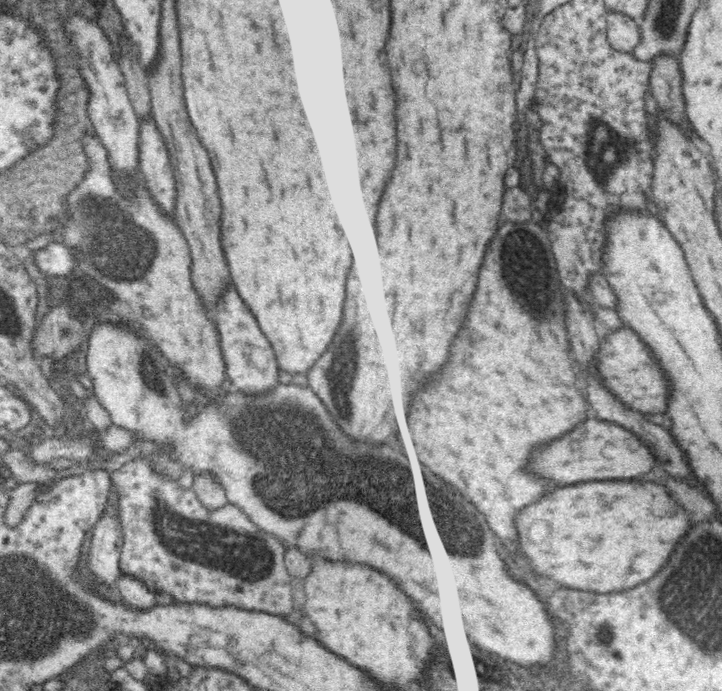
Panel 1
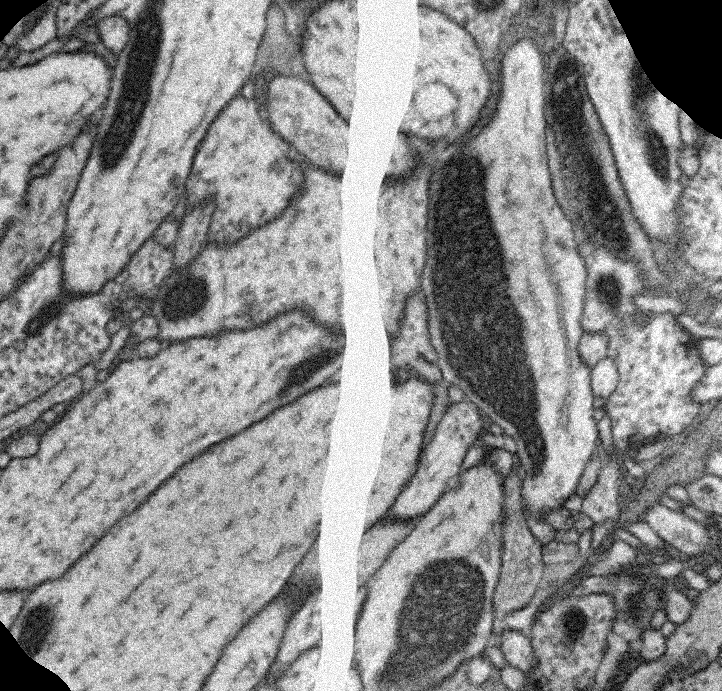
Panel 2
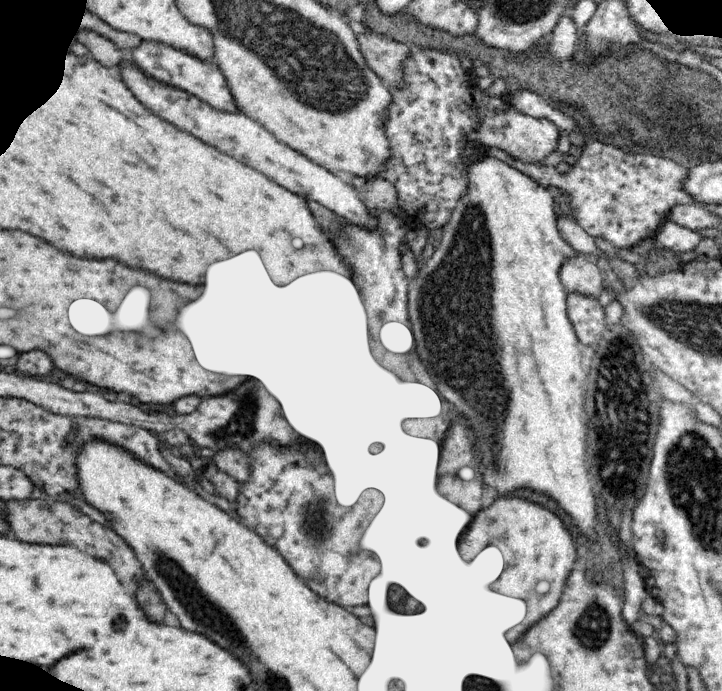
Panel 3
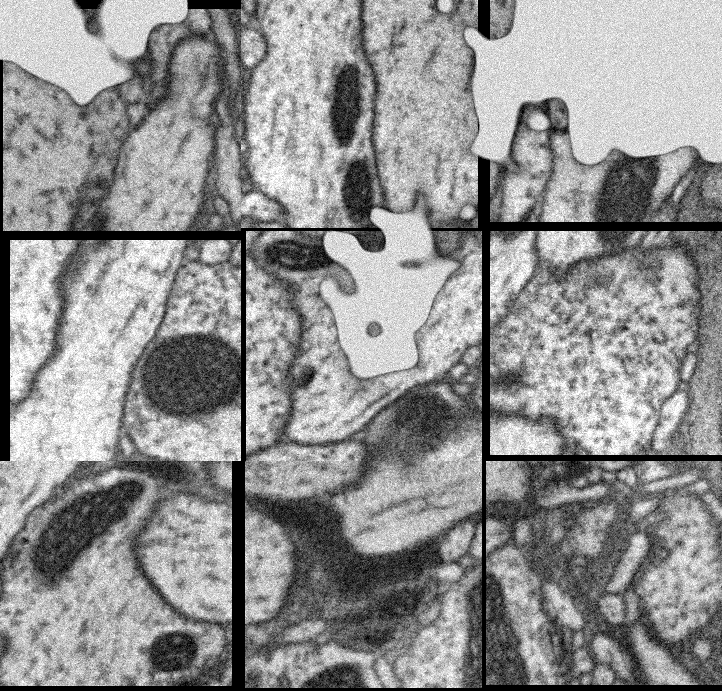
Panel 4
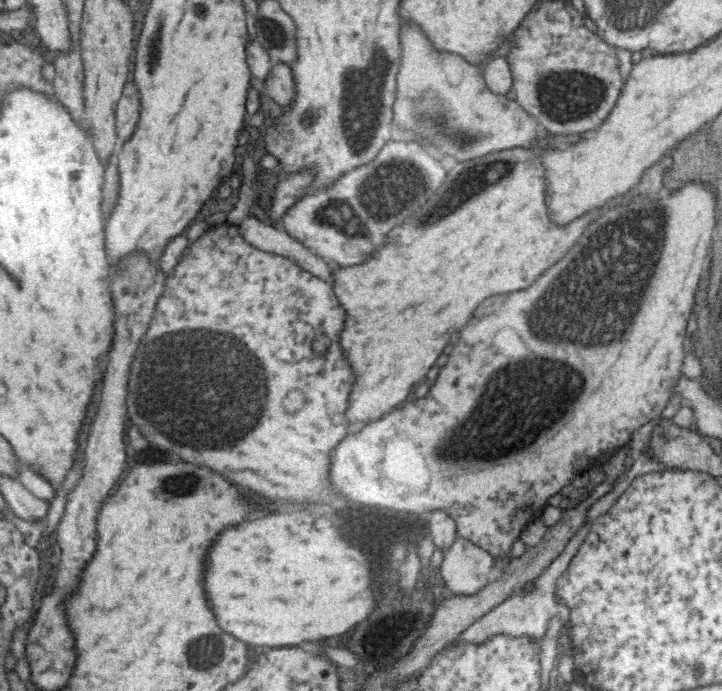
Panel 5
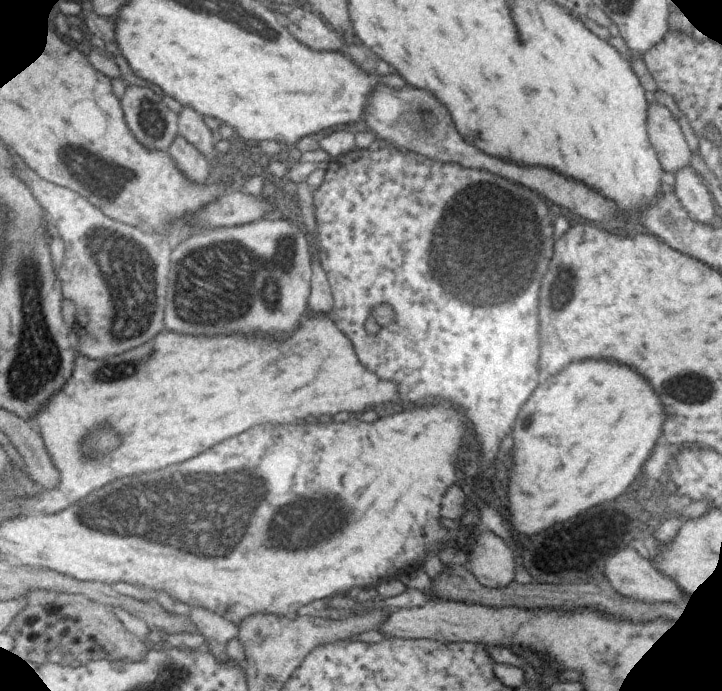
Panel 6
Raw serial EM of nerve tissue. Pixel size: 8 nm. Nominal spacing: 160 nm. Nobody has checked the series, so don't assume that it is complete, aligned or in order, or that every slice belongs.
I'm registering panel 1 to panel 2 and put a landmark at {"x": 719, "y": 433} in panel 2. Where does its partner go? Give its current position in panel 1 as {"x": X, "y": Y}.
{"x": 52, "y": 565}

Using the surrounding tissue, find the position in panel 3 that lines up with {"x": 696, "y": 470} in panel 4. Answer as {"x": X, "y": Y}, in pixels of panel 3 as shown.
{"x": 590, "y": 73}

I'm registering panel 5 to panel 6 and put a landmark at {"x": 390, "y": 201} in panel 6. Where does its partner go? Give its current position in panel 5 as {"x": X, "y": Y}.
{"x": 224, "y": 290}

